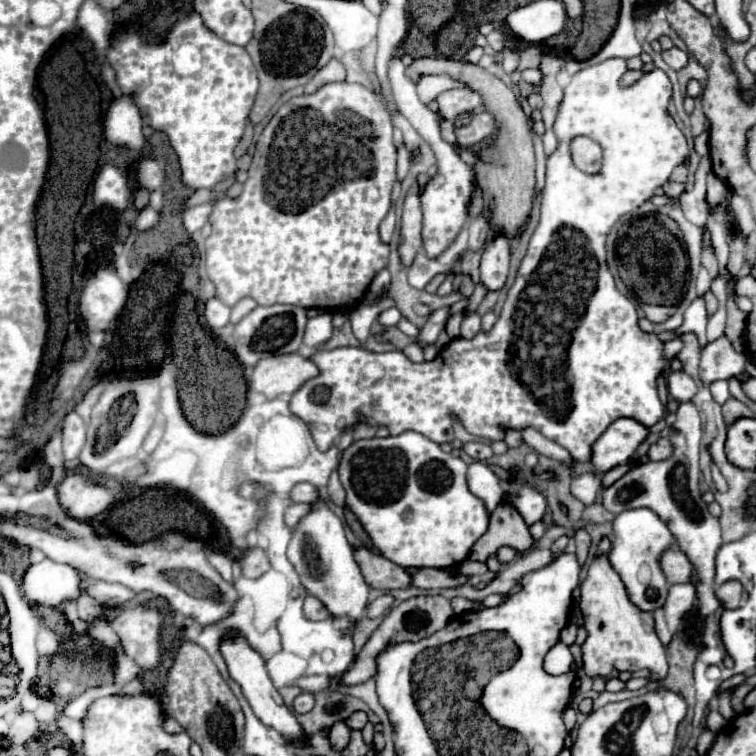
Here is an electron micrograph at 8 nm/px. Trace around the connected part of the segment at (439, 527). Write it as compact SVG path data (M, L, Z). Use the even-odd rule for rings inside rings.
M402 432L400 436L370 438L354 442L342 456L338 466L340 482L346 490L346 504L372 538L374 546L402 568L450 568L468 558L474 542L488 528L488 510L466 484L466 464L428 440L418 432Z

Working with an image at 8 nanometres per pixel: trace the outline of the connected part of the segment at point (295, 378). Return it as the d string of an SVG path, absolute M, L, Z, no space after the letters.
M270 356L254 366L250 388L262 392L266 398L276 398L278 394L294 394L304 382L316 378L318 374L318 366L308 356Z

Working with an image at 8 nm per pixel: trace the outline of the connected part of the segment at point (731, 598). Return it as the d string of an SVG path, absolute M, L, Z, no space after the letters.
M724 582L722 586L716 588L718 600L722 602L724 608L738 608L740 606L740 596L742 596L742 584L738 582Z

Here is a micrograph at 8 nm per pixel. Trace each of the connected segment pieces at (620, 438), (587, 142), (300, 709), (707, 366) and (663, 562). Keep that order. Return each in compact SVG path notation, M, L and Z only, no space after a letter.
M620 418L592 444L590 466L594 474L604 474L614 466L626 464L640 442L648 436L648 428L630 418Z
M580 136L572 144L572 158L574 158L574 164L582 172L596 174L602 166L602 148L598 144L594 144L594 140Z
M302 692L302 694L294 700L294 710L296 710L298 714L306 714L306 712L310 712L312 708L314 708L314 696L308 694L308 692Z
M726 336L708 344L700 358L700 380L710 386L716 380L728 380L744 372L746 356L736 352Z
M668 548L660 554L660 568L662 568L668 584L680 584L680 582L686 582L692 578L690 562L676 548Z

